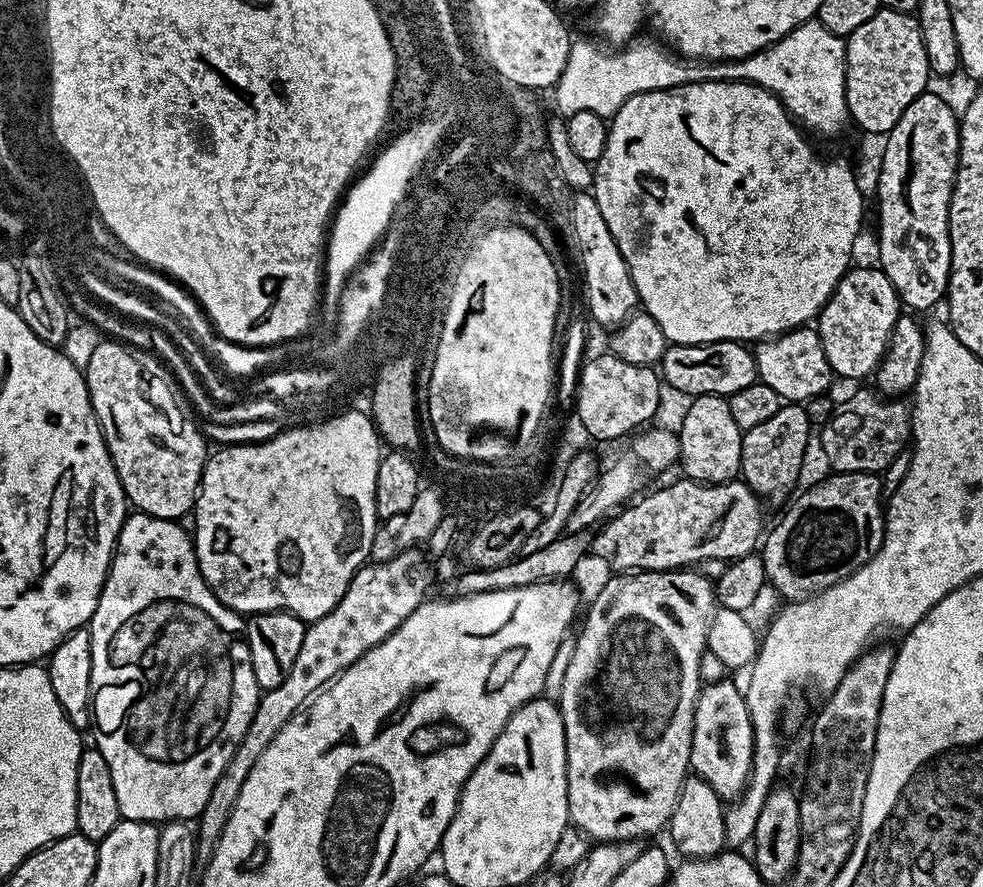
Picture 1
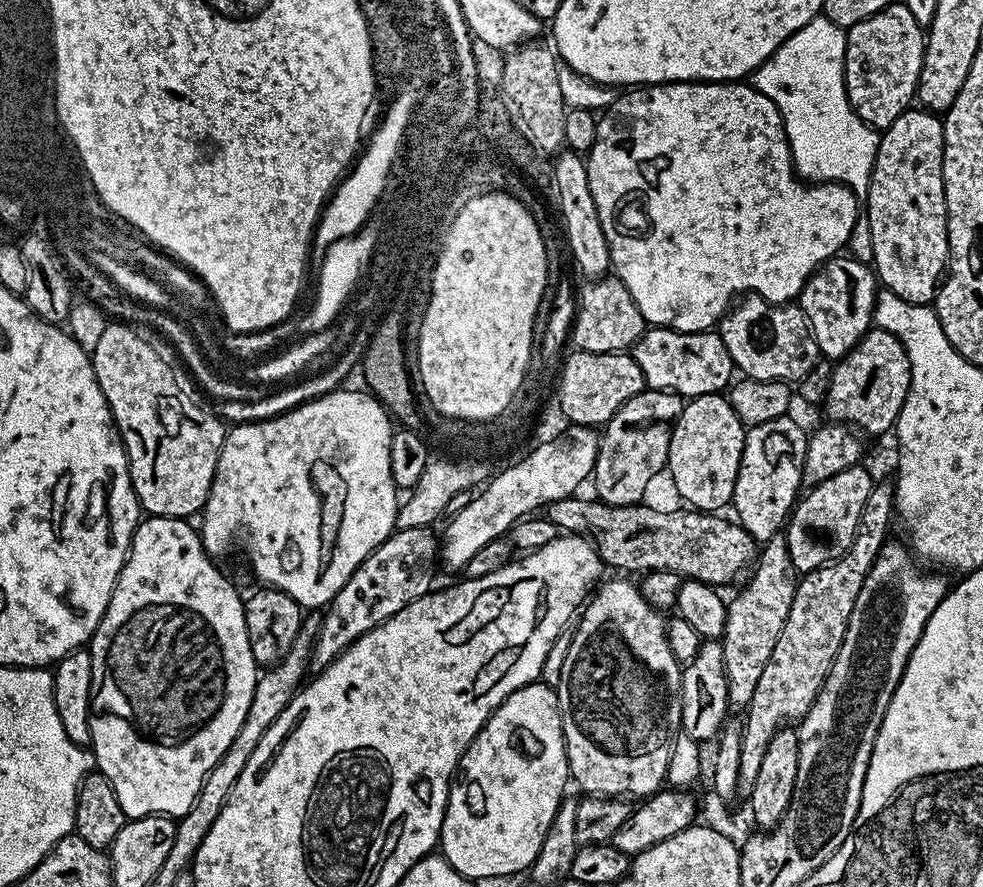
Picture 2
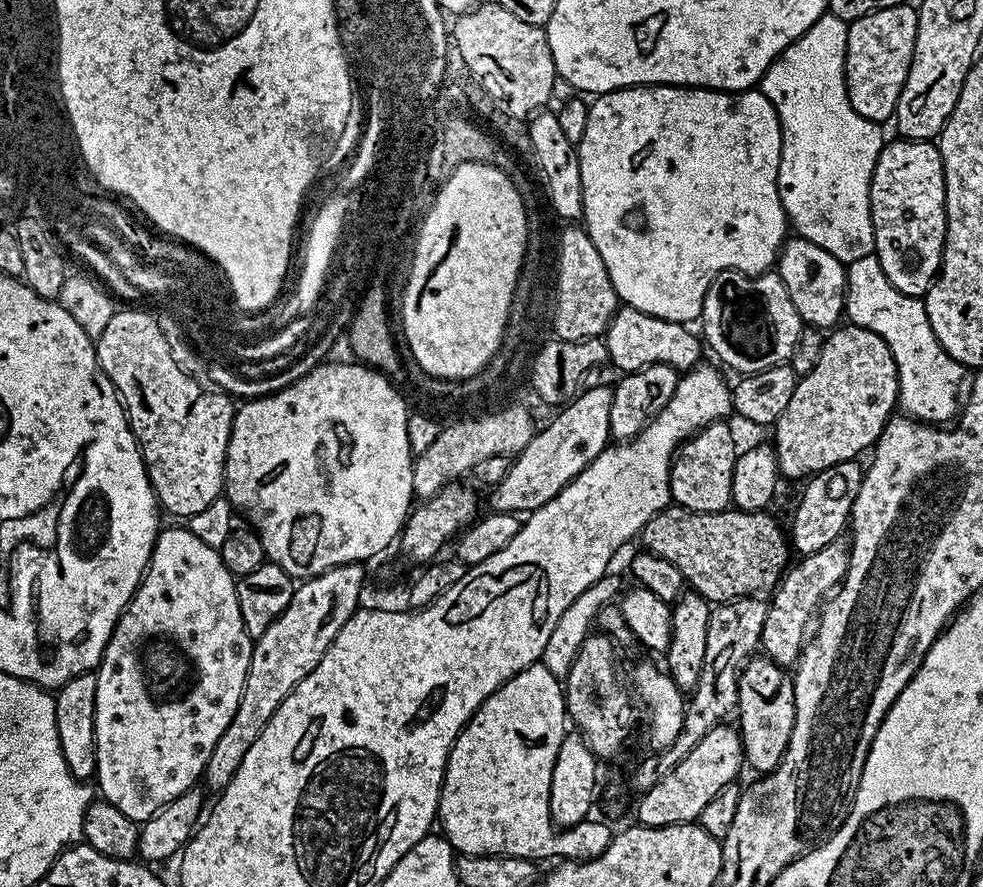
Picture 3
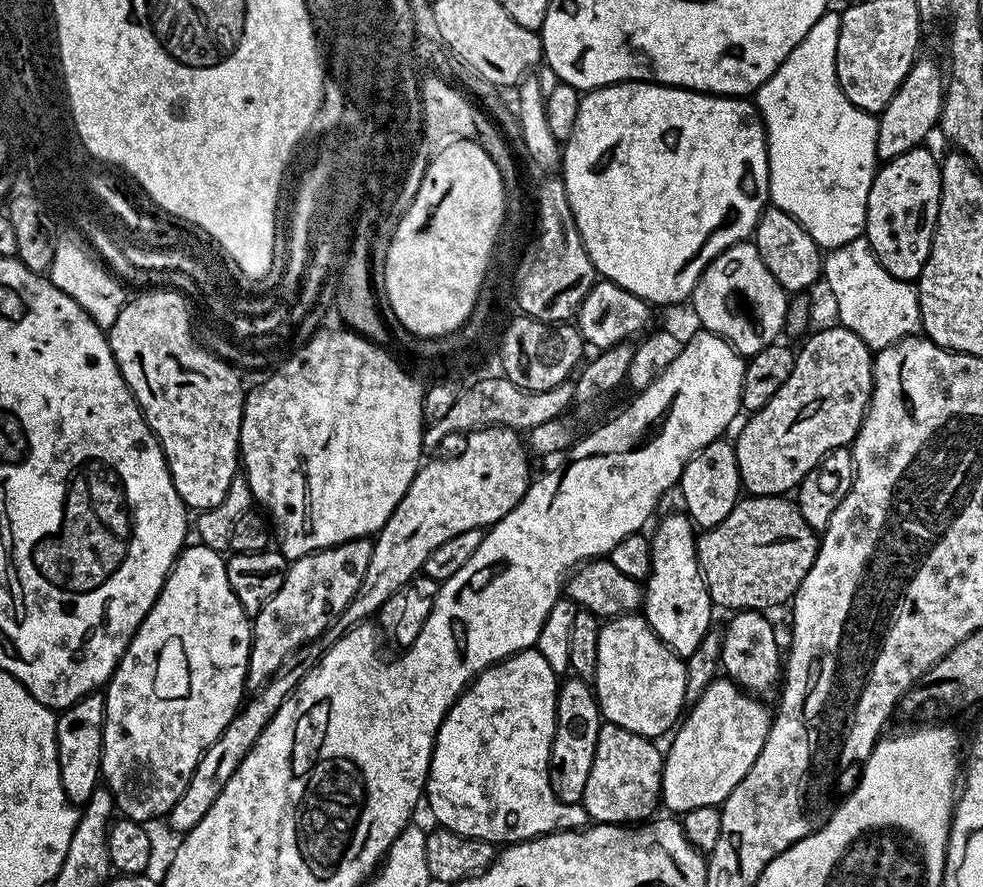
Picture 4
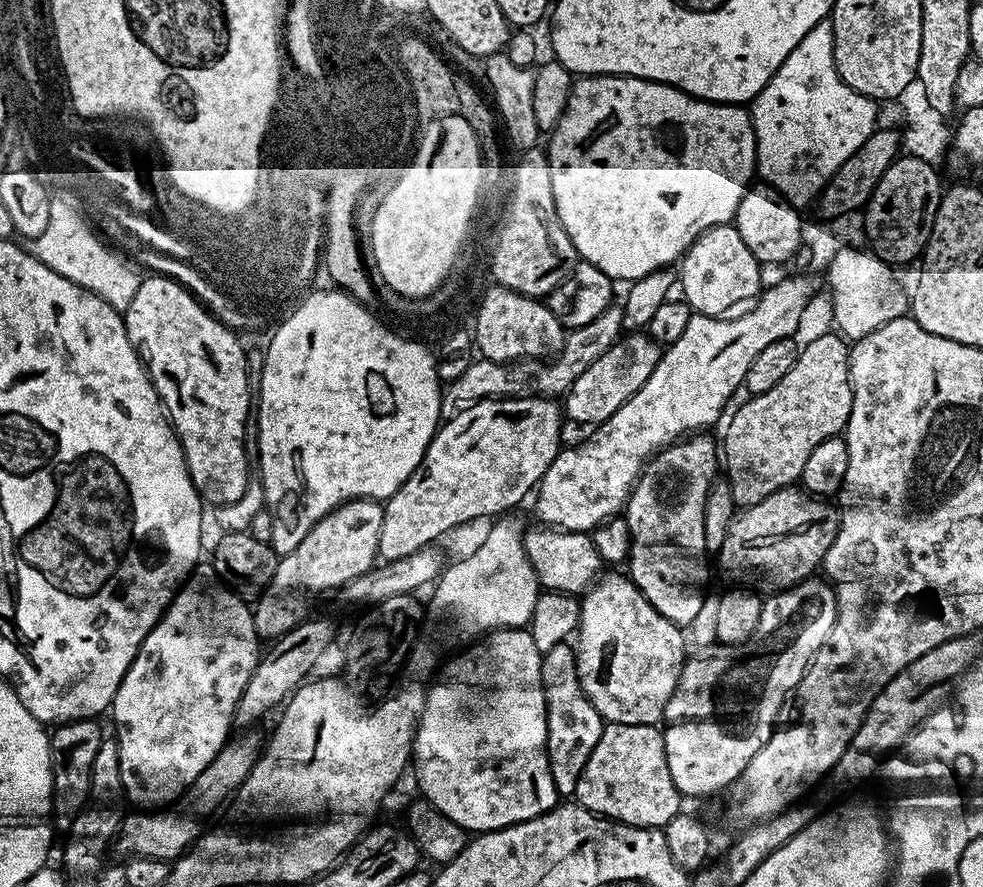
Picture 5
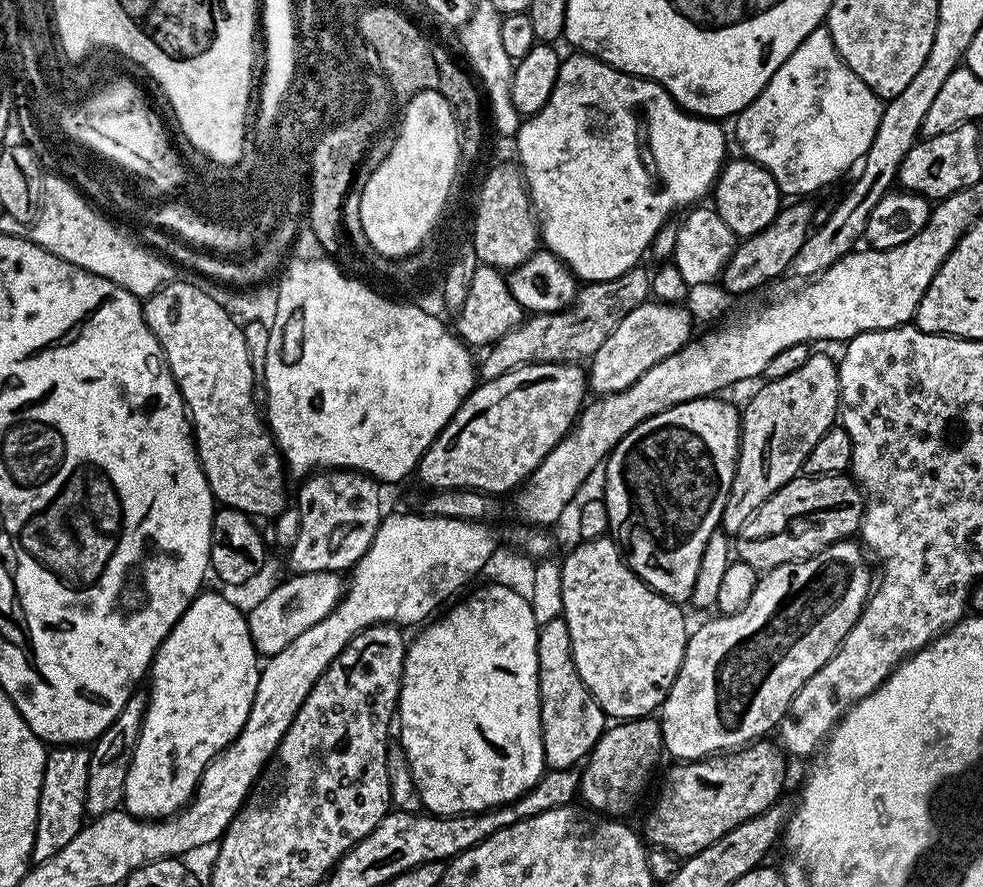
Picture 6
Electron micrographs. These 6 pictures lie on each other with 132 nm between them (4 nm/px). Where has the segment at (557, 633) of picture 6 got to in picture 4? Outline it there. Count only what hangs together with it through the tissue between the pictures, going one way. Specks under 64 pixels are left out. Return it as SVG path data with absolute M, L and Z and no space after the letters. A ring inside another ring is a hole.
M568 680L559 685L556 693L556 729L550 750L548 777L554 794L564 804L578 804L586 789L586 780L594 766L595 748L602 725L600 703L591 683L584 680Z

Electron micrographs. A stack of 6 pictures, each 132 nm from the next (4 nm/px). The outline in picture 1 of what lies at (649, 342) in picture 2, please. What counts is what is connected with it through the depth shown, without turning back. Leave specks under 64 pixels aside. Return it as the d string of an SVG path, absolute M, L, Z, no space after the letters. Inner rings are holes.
M723 340L709 344L669 343L658 365L662 380L676 392L685 392L688 398L698 396L734 395L738 390L757 383L756 357L751 347L739 340Z

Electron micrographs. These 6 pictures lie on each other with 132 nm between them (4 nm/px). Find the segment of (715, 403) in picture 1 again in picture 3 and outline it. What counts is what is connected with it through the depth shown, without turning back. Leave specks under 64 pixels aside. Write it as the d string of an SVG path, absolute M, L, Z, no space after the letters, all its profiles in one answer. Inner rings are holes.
M728 422L708 424L680 445L672 462L672 500L691 512L722 512L733 503L731 480L738 455L736 436Z

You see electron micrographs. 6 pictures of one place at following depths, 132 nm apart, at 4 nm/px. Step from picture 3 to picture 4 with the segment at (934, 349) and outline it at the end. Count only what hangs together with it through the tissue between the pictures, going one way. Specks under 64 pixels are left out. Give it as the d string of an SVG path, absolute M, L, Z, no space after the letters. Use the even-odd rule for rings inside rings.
M867 238L831 249L822 260L822 280L828 283L828 292L836 303L839 327L858 334L868 348L879 350L921 331L917 289L909 281L894 278L878 262Z

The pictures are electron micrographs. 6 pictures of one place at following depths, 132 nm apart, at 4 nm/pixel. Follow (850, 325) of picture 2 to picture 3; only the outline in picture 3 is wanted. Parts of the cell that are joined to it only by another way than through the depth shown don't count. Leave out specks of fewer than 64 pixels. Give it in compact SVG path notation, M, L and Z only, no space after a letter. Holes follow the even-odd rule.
M793 235L785 239L784 245L780 247L774 268L790 294L790 302L794 302L794 310L798 310L805 325L832 330L841 323L845 315L844 291L848 288L848 273L846 266L838 258L834 258L834 254L822 250L822 246L803 236Z

